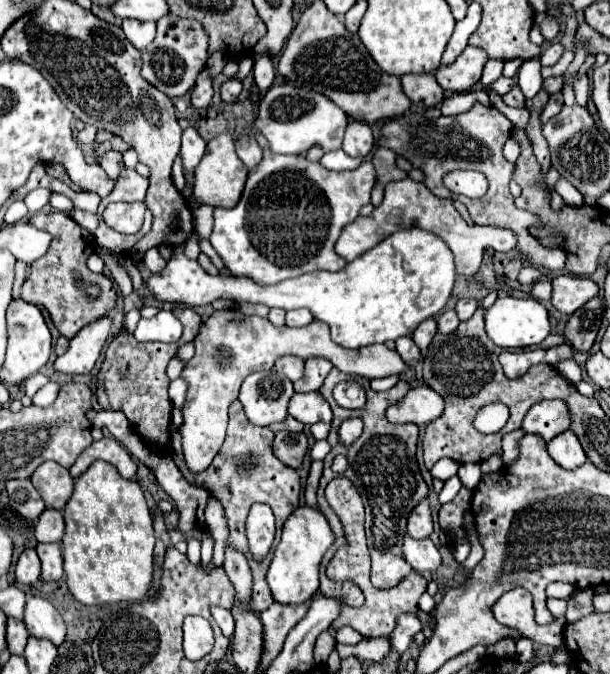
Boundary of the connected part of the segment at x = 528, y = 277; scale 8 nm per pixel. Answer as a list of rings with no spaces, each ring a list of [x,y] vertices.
[[[525,266],[525,268],[519,272],[517,280],[519,280],[521,284],[533,284],[533,282],[537,282],[541,276],[543,276],[541,270],[531,270],[531,266]]]

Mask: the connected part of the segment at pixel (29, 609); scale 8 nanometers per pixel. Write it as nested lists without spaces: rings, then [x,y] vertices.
[[[37,596],[29,598],[27,606],[25,606],[23,620],[25,620],[31,636],[49,640],[57,648],[63,644],[65,634],[67,634],[67,626],[63,622],[63,616],[59,614],[59,610],[49,600],[37,598]]]

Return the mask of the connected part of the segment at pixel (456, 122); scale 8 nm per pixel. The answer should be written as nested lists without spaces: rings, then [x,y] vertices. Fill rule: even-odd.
[[[475,104],[469,112],[463,112],[459,116],[441,116],[437,120],[423,118],[421,112],[409,110],[407,114],[391,120],[383,126],[381,134],[383,140],[381,146],[387,146],[399,154],[403,154],[415,168],[427,174],[425,186],[441,198],[455,198],[463,202],[479,226],[499,226],[507,228],[517,236],[515,250],[519,256],[527,262],[527,228],[529,226],[541,226],[541,220],[537,214],[521,210],[515,206],[513,196],[509,192],[509,182],[513,178],[515,164],[507,162],[503,156],[503,144],[511,138],[513,124],[493,106],[481,106]],[[451,170],[479,170],[487,176],[489,190],[481,198],[467,198],[467,196],[455,196],[443,186],[443,176]]]

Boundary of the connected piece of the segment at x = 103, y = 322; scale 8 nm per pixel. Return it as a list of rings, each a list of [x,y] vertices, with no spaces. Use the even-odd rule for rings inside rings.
[[[109,316],[99,318],[91,326],[85,326],[75,338],[71,338],[69,350],[55,360],[55,372],[61,374],[89,374],[101,354],[101,348],[111,334]]]

